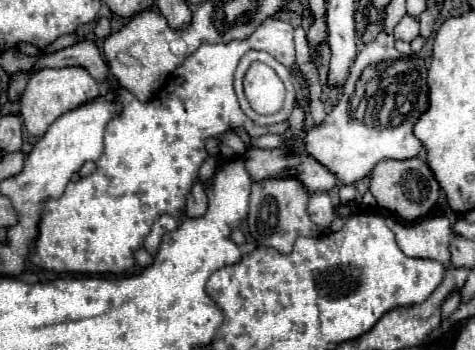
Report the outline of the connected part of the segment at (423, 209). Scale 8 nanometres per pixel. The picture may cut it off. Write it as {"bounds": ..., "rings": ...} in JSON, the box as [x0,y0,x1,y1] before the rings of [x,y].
{"bounds":[368,158,440,220],"rings":[[[410,158],[410,160],[384,160],[374,166],[370,172],[370,186],[368,190],[376,198],[380,208],[386,208],[390,212],[398,212],[404,220],[418,220],[430,212],[430,208],[436,204],[440,196],[440,186],[434,180],[428,164],[422,158]]]}

